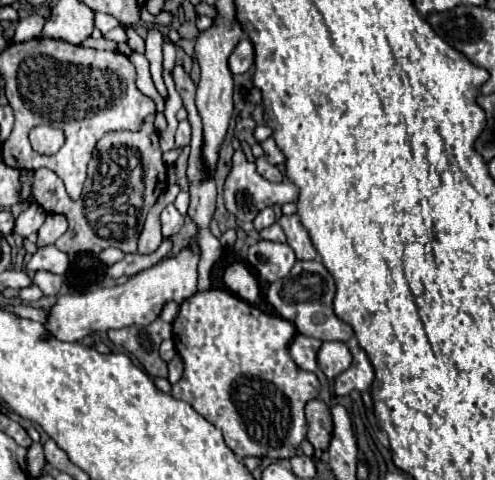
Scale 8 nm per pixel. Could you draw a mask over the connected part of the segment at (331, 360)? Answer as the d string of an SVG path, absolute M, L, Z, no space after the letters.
M324 341L316 353L316 361L318 361L318 367L324 371L324 375L328 379L334 379L350 367L352 353L348 345L342 341Z

